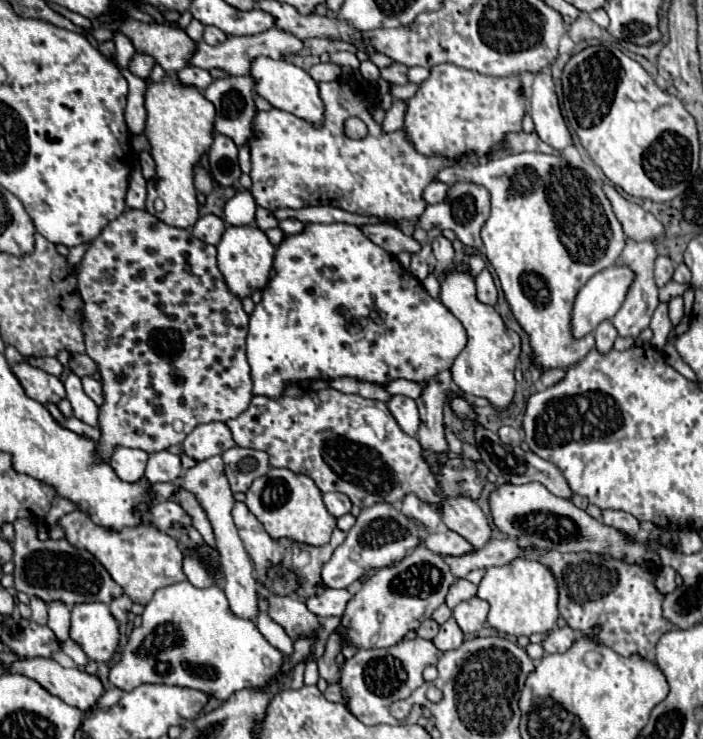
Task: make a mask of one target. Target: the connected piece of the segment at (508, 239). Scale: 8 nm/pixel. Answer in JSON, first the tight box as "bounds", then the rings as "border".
{"bounds":[435,152,625,370],"border":[[[521,152],[521,154],[511,154],[511,156],[503,156],[503,158],[491,158],[487,164],[479,164],[479,166],[445,166],[437,172],[435,176],[437,182],[445,182],[447,186],[463,180],[463,182],[475,182],[475,184],[483,184],[489,194],[491,194],[491,216],[487,218],[485,226],[481,228],[481,238],[485,244],[485,256],[489,258],[493,270],[497,272],[497,278],[501,282],[505,300],[517,320],[517,324],[525,330],[525,334],[529,336],[529,346],[531,346],[531,354],[533,354],[533,364],[539,370],[553,370],[553,368],[561,368],[567,370],[569,366],[575,366],[577,362],[581,362],[581,358],[585,358],[585,354],[595,346],[595,338],[593,334],[587,334],[585,338],[575,338],[571,334],[571,304],[575,302],[577,290],[581,290],[581,286],[585,286],[585,282],[597,274],[599,270],[613,266],[617,262],[617,258],[621,256],[623,248],[625,248],[625,232],[621,230],[621,222],[617,222],[617,216],[613,214],[613,208],[609,206],[609,198],[603,192],[603,176],[597,176],[597,182],[591,180],[591,176],[587,176],[583,170],[573,168],[571,164],[567,164],[567,160],[563,160],[561,156],[553,156],[553,154],[539,154],[539,152]]]}

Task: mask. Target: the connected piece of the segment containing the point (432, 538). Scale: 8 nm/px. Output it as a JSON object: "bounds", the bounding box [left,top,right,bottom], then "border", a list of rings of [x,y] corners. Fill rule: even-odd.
{"bounds":[425,528,473,556],"border":[[[441,528],[437,532],[427,534],[425,546],[429,550],[441,554],[441,556],[449,556],[449,554],[453,554],[453,556],[457,556],[457,554],[469,554],[469,550],[473,550],[473,546],[465,538],[461,538],[459,534],[451,532],[447,528]]]}

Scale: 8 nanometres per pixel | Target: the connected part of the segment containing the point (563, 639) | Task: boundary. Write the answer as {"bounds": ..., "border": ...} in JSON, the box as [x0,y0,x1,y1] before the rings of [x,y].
{"bounds":[543,626,577,654],"border":[[[563,626],[563,628],[557,628],[557,630],[551,630],[543,642],[543,650],[547,654],[555,654],[555,652],[565,652],[569,650],[569,646],[573,646],[573,640],[577,638],[577,634],[569,628],[569,626]]]}

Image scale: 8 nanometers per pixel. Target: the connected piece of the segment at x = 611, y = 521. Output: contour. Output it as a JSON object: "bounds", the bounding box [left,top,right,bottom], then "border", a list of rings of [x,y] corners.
{"bounds":[603,510,641,534],"border":[[[603,510],[603,524],[613,526],[625,534],[639,534],[641,532],[639,520],[633,518],[631,514],[621,512],[621,510]]]}

